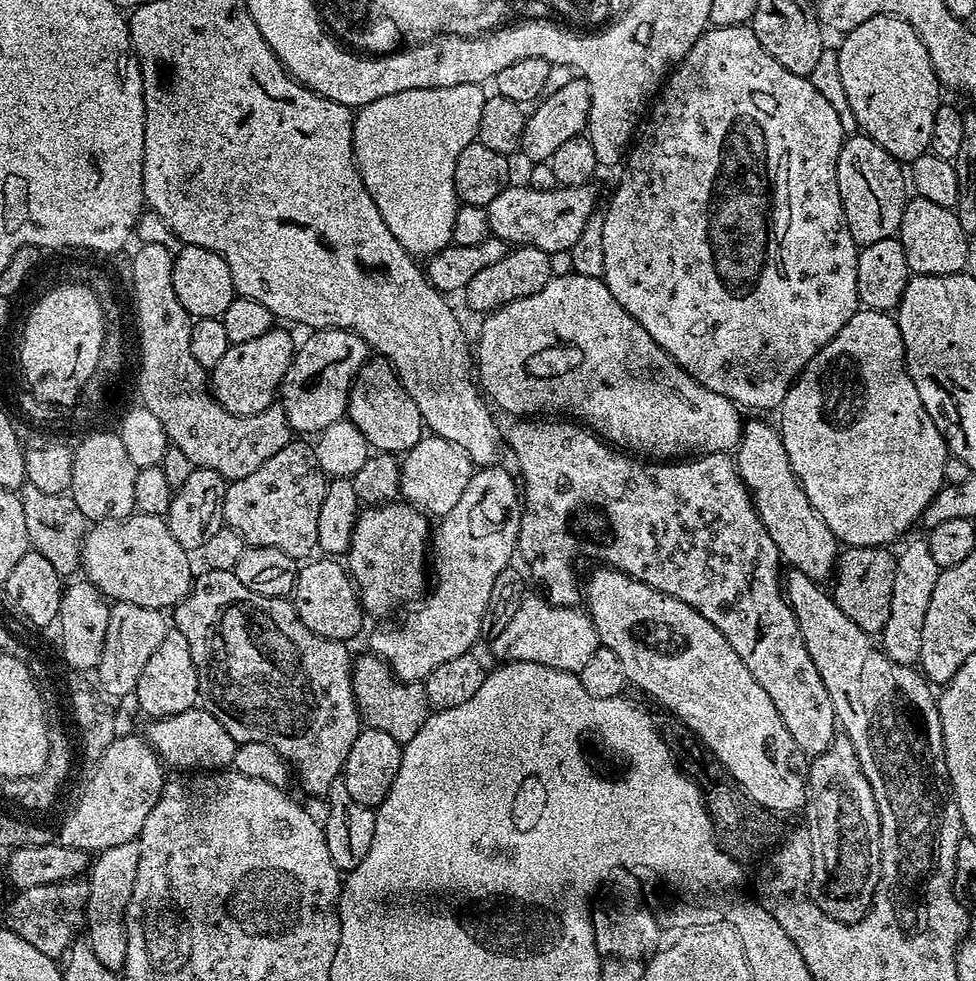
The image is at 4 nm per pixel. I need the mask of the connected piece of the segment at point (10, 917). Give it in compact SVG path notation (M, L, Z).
M77 878L42 886L30 886L19 889L15 895L4 912L3 927L18 934L18 938L26 938L30 946L42 950L42 954L46 954L50 959L59 961L74 943L75 936L72 935L79 928L81 931L85 923L90 898L87 879Z

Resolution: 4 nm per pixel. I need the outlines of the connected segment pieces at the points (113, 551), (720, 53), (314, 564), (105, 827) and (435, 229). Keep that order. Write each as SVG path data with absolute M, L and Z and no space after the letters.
M136 512L123 520L93 523L84 533L80 562L87 583L95 584L109 601L172 610L192 590L194 571L188 556L189 549L178 546L165 517Z
M725 23L723 27L715 28L715 26L712 26L705 30L696 39L688 55L679 61L678 67L667 77L666 87L663 89L663 92L665 91L664 97L657 102L656 109L652 112L652 121L649 122L648 129L645 130L644 137L640 140L640 145L636 149L634 149L635 147L631 149L631 152L633 152L632 157L628 160L628 177L617 186L616 193L612 196L612 205L609 206L608 213L602 216L603 232L601 236L602 246L604 247L602 279L607 284L612 297L652 335L654 342L662 345L665 352L676 363L687 368L696 377L698 383L709 388L711 392L717 392L733 400L741 409L772 408L772 410L776 410L779 409L781 402L786 398L788 387L800 375L800 371L804 369L805 364L814 358L814 354L819 348L826 347L840 333L845 322L858 310L858 297L856 294L856 257L858 255L858 245L852 239L852 235L848 229L848 223L844 221L844 207L840 201L840 191L836 185L836 159L840 153L840 146L846 139L846 133L842 128L842 122L839 120L839 115L835 112L834 106L818 92L813 86L811 79L796 76L790 70L786 70L758 42L758 38L752 33L751 27L743 24L730 23Z
M309 559L297 571L296 585L290 593L292 605L296 607L298 618L302 618L302 626L306 626L306 630L314 630L314 634L322 638L352 642L359 634L364 620L366 621L366 613L360 605L356 584L349 576L347 567L339 559L316 559Z
M124 734L117 735L116 740L112 741L100 759L95 761L93 768L96 769L93 770L80 801L73 806L68 821L58 828L58 840L59 843L71 848L81 848L84 852L99 854L110 846L122 846L122 842L130 842L139 837L146 818L150 818L150 810L154 810L164 789L166 768L143 735L124 736Z
M463 84L462 86L442 86L441 88L423 88L422 90L402 90L398 94L390 94L384 98L378 98L374 102L365 104L355 113L352 121L352 152L356 155L356 166L360 170L360 176L368 188L369 194L374 198L390 234L398 238L398 242L404 249L411 252L413 257L430 258L435 252L452 244L452 231L454 230L454 218L458 207L458 197L454 186L454 162L466 146L470 146L477 139L480 123L482 122L482 106L486 99L485 89L478 84Z

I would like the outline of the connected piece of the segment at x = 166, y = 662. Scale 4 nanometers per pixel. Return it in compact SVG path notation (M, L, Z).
M169 627L166 638L162 638L158 650L146 661L142 675L138 678L138 686L134 693L134 701L145 712L148 718L174 718L186 710L197 707L198 674L194 666L194 657L190 655L190 642L186 642L180 631Z

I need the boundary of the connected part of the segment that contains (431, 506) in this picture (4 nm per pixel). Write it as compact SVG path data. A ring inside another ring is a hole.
M425 434L400 460L400 496L429 517L448 516L466 491L466 482L470 482L473 471L472 460L454 442Z

